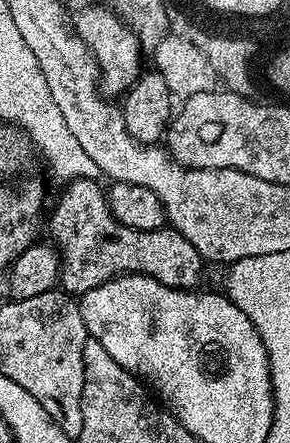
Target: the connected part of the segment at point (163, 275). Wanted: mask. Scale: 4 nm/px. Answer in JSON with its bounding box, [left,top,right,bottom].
[48,179,206,297]

